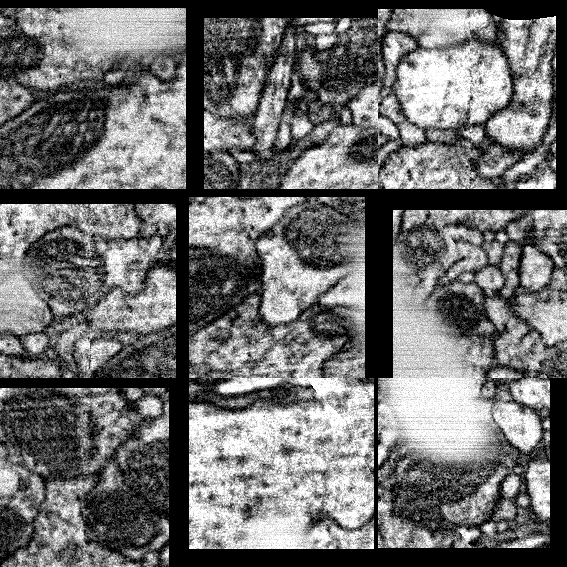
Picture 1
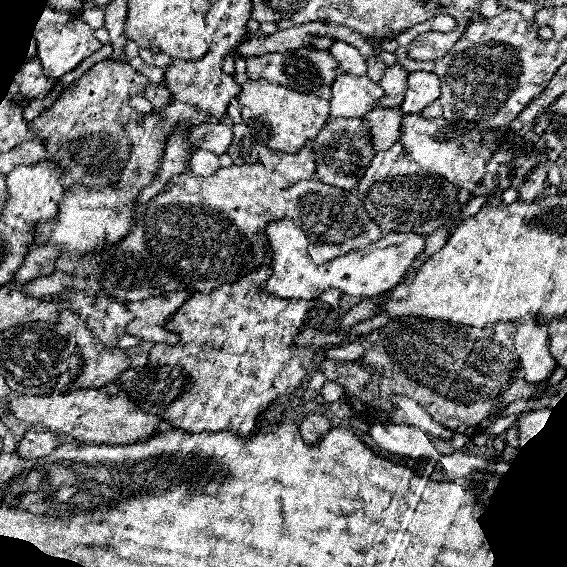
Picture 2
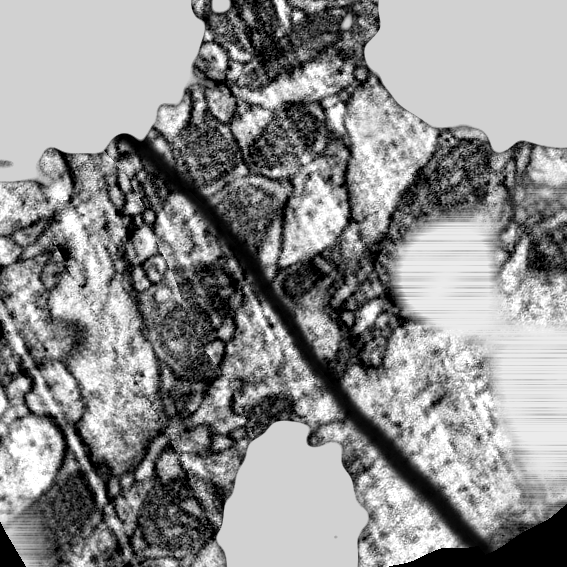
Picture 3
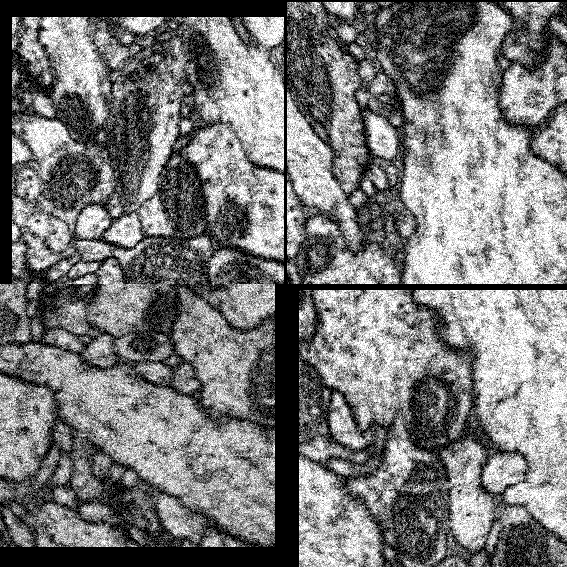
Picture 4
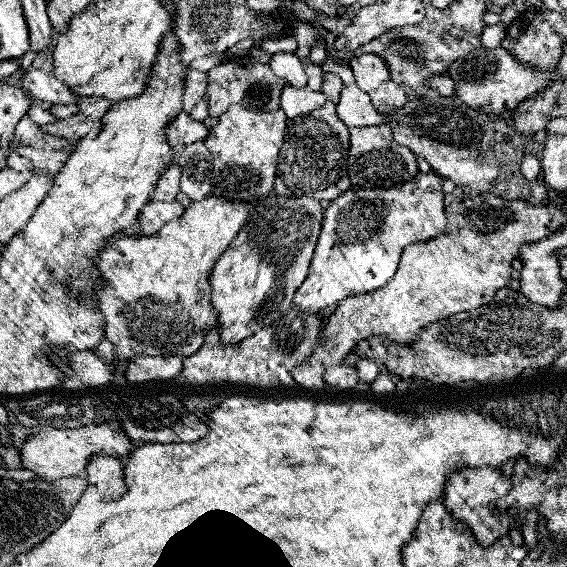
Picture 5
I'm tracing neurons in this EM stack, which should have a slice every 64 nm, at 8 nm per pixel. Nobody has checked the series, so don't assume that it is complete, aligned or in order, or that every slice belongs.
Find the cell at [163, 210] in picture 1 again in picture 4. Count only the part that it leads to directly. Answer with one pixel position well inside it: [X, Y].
[342, 425]

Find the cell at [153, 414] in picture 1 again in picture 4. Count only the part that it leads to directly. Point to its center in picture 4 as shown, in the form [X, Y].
[183, 381]

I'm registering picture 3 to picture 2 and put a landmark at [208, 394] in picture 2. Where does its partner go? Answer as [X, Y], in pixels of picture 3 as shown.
[311, 389]

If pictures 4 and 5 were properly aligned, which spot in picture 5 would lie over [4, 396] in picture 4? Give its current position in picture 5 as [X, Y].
[132, 48]

